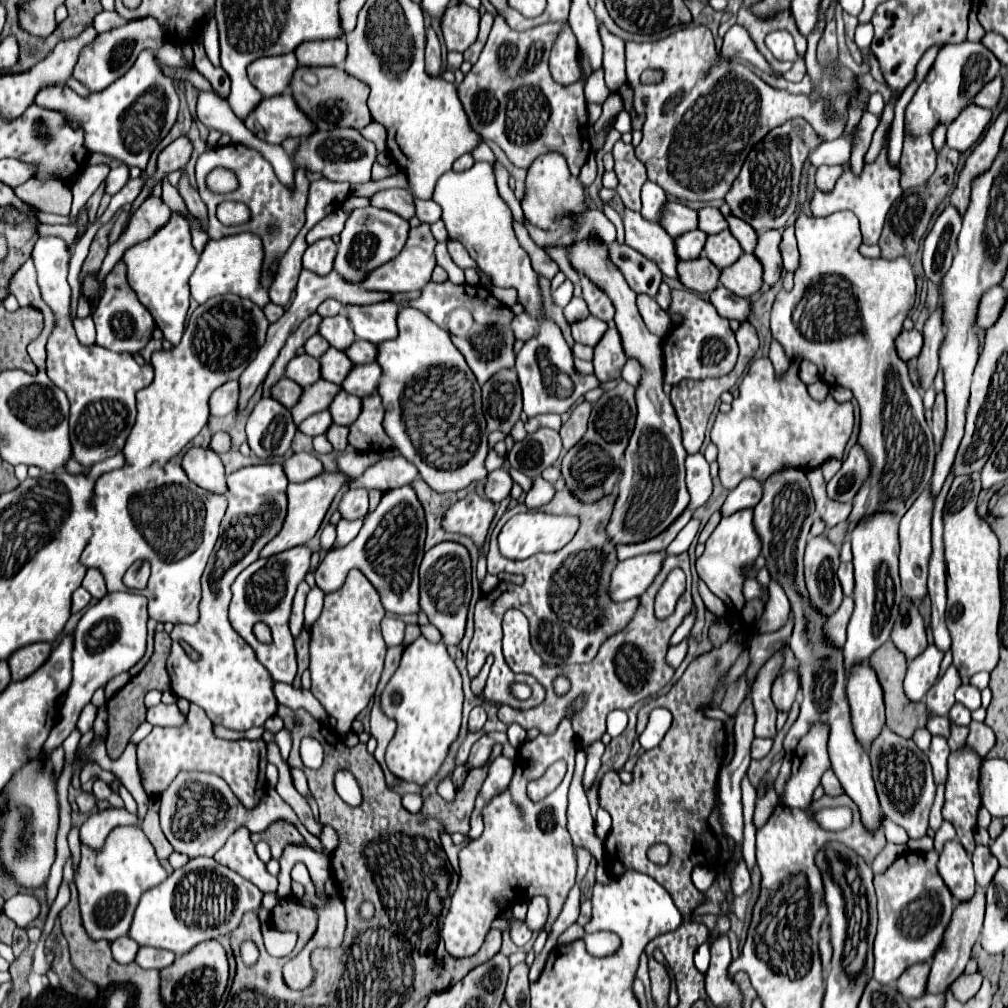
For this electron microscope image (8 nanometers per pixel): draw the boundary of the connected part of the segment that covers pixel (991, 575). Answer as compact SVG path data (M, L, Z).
M976 497L956 513L944 513L944 561L946 561L946 591L948 611L946 627L952 637L954 667L960 673L962 683L968 683L974 673L992 671L998 663L1000 651L1000 571L998 571L998 537L976 515Z

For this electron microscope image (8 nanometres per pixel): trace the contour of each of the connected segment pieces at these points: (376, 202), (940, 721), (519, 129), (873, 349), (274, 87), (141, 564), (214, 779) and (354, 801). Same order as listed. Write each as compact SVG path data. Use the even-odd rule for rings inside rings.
M382 189L370 197L370 205L388 209L404 219L414 217L414 197L406 189Z
M932 717L932 719L928 719L928 731L932 733L932 735L940 735L940 737L944 737L944 739L948 739L948 735L950 735L950 721L948 721L948 717Z
M498 15L480 59L458 85L458 97L474 131L482 139L492 139L498 143L516 167L530 167L538 155L556 151L564 155L570 173L578 177L580 167L586 163L590 153L584 83L592 69L580 53L584 79L568 87L562 87L552 79L548 57L560 29L562 23L546 23L514 33Z
M840 211L830 217L812 217L800 215L796 221L796 241L800 251L800 265L794 273L792 291L780 289L774 299L770 325L772 337L778 339L788 357L800 355L812 363L816 363L820 379L828 385L846 387L854 393L854 399L860 405L860 433L858 443L864 447L868 461L872 463L872 475L868 475L868 483L860 487L856 499L852 499L852 511L848 515L850 529L854 529L864 517L874 513L894 513L902 517L910 505L918 499L918 495L928 487L934 467L934 443L932 431L924 419L922 397L918 389L912 385L908 377L906 363L898 357L894 339L902 331L902 323L908 317L908 311L914 305L916 297L916 281L912 263L908 257L900 257L894 261L866 259L858 253L858 245L862 243L858 231L858 219L850 211ZM918 431L918 447L914 449L914 441L904 433Z
M294 53L278 57L260 57L252 65L248 65L248 79L262 93L262 97L274 97L288 89L296 67L298 61Z
M138 559L136 563L130 565L130 569L124 573L124 585L130 589L144 589L150 577L150 563Z
M182 771L164 789L164 793L160 793L160 799L162 799L160 827L166 835L166 839L172 843L172 847L178 853L186 853L188 857L214 857L214 853L226 843L226 839L236 829L246 827L246 829L250 829L251 833L259 833L278 819L292 821L300 829L302 837L312 849L324 854L327 858L331 856L322 847L320 840L298 823L296 813L280 799L280 795L276 793L275 789L269 789L254 809L244 809L242 803L232 793L232 789L228 787L228 783L224 779L220 779L218 775L204 773L204 771L200 771L200 773L198 771Z
M338 771L334 783L336 783L338 795L340 795L348 805L358 807L358 805L362 803L360 787L358 787L358 783L356 783L356 779L354 779L354 775L352 775L350 771Z

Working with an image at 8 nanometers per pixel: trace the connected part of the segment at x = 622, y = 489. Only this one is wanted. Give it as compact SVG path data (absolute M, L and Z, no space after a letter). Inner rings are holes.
M590 239L588 243L576 243L570 247L570 261L574 269L582 275L588 275L600 289L608 293L616 307L616 329L624 343L628 359L636 359L642 365L642 377L636 387L636 427L632 431L630 443L626 447L626 467L618 483L618 497L610 523L606 527L608 539L614 545L622 543L640 543L652 539L666 531L688 507L690 495L684 483L684 459L686 451L682 447L680 423L676 419L670 397L662 391L664 369L662 369L662 339L652 335L636 307L636 293L628 287L622 273L608 261L608 249L598 241Z

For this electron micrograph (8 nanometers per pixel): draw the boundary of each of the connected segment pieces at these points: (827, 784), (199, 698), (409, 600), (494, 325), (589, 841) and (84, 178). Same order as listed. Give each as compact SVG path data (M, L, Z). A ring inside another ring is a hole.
M828 769L822 775L822 789L824 789L824 795L828 795L828 797L838 797L838 795L842 795L844 793L844 789L842 789L842 785L840 785L840 781L836 779L836 775L834 775L834 771L832 769Z
M252 465L252 467L242 467L234 471L232 475L226 477L228 483L228 511L224 515L220 525L220 539L218 539L218 549L210 555L210 561L204 569L202 575L202 605L200 605L200 619L194 625L174 625L170 637L172 637L172 651L168 657L168 665L172 667L170 673L170 687L176 697L182 697L190 703L196 703L206 711L212 723L224 725L234 731L246 731L252 727L262 727L268 717L276 713L278 701L272 691L272 677L266 671L266 667L256 659L252 647L232 629L228 621L228 605L230 605L230 585L234 579L244 571L250 563L254 563L274 535L278 535L280 527L284 525L286 517L286 485L288 479L282 475L280 465ZM180 639L186 641L190 647L194 647L200 653L200 661L192 661L184 649L180 647Z
M410 485L390 489L382 495L378 507L370 511L364 519L360 533L344 547L330 549L316 569L316 585L324 593L332 593L342 587L346 573L356 567L378 591L386 611L404 615L418 613L418 565L424 555L426 521L424 509Z
M450 281L446 283L428 283L426 287L422 287L422 293L418 299L410 299L410 301L400 301L398 303L400 309L404 307L414 307L418 311L422 311L426 317L430 317L436 325L440 325L442 329L446 329L446 317L450 315L452 309L456 307L464 307L472 313L474 317L474 331L470 333L470 337L460 339L456 345L460 349L460 353L464 355L468 367L472 369L472 373L476 375L478 383L484 385L496 371L500 369L510 369L514 367L514 335L510 329L510 321L514 319L514 313L504 307L502 303L498 303L498 299L492 297L492 293L488 289L484 289L482 285L470 287L470 285L454 285Z
M578 751L576 769L574 769L574 777L570 783L570 793L568 793L568 833L572 837L574 847L586 847L586 849L590 849L590 853L594 855L596 861L602 861L604 845L594 835L594 819L590 815L586 791L582 785L584 765L586 765L586 755L584 755L584 751Z
M94 165L86 167L80 177L72 185L72 206L70 215L78 215L84 207L84 203L92 197L92 193L98 189L98 185L105 181L110 167L108 165Z

